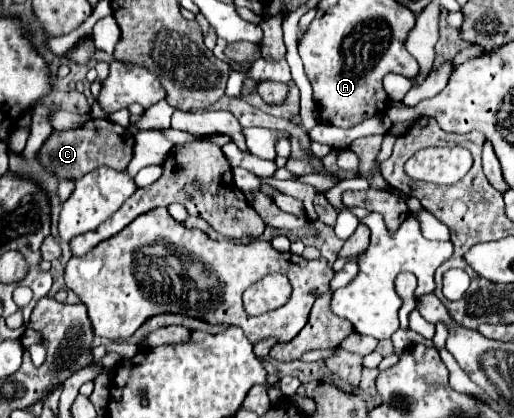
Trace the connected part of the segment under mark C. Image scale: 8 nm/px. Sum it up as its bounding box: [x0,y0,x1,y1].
[38,119,134,181]

